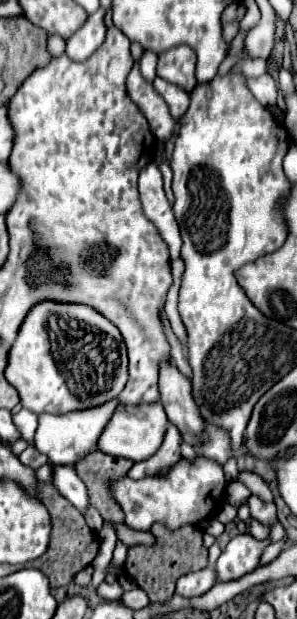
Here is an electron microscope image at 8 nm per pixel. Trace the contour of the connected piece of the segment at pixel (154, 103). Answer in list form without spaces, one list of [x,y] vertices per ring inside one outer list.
[[[139,62],[133,66],[127,78],[127,92],[131,100],[145,112],[151,132],[157,140],[167,140],[171,136],[171,130],[175,126],[175,120],[169,116],[165,100],[155,92],[153,84],[147,82],[139,72]]]

